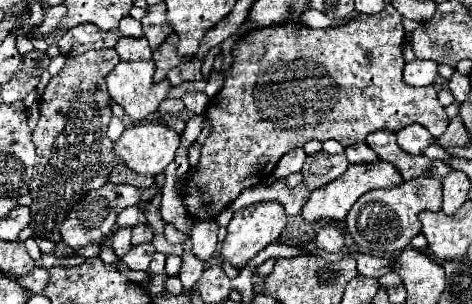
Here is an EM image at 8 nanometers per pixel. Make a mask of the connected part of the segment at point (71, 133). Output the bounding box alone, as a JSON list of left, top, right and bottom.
[29,48,121,242]

